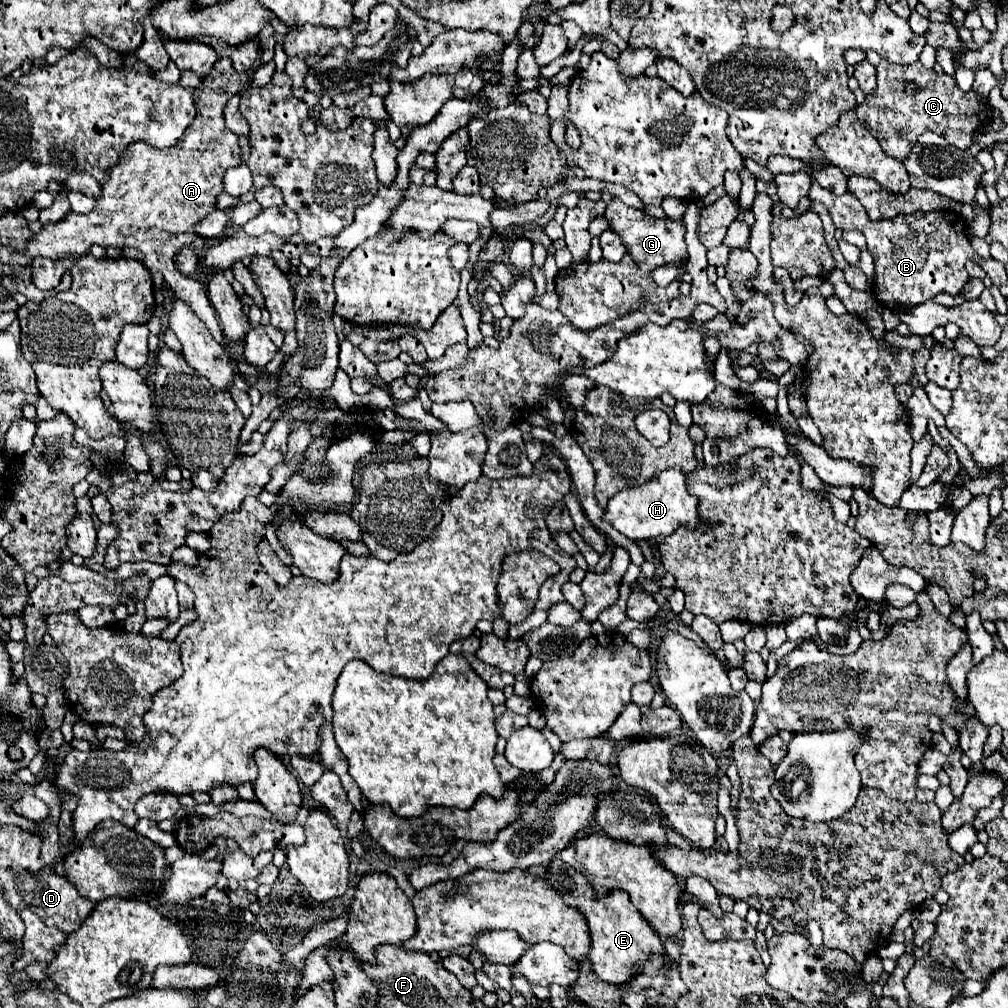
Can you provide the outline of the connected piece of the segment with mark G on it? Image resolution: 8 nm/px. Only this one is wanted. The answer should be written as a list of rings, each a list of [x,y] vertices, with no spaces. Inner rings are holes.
[[[613,198],[611,204],[605,210],[605,220],[609,222],[609,226],[613,228],[615,234],[621,236],[623,246],[627,250],[629,256],[633,256],[637,268],[645,274],[649,274],[653,268],[663,266],[663,264],[673,264],[673,262],[681,262],[687,258],[687,246],[683,244],[683,232],[685,226],[681,220],[659,220],[649,216],[643,210],[635,210],[627,204],[623,204],[619,198]]]

